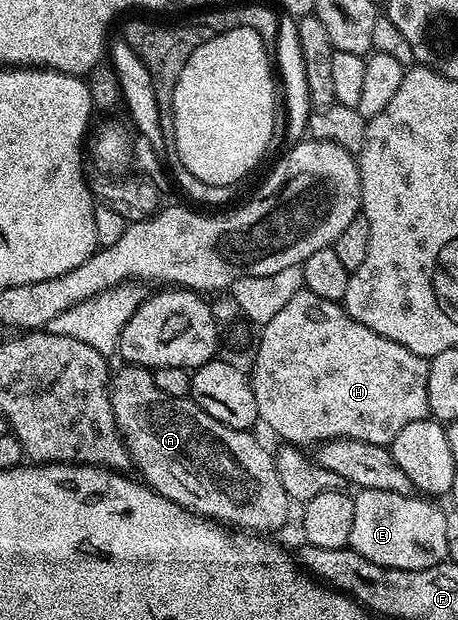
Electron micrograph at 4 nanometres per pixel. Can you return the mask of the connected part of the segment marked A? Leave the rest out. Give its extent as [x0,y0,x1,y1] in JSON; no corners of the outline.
[109,366,291,534]

